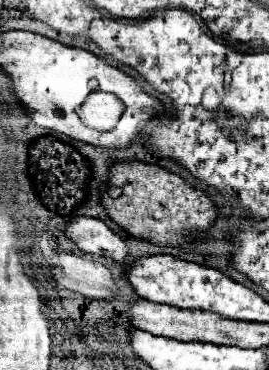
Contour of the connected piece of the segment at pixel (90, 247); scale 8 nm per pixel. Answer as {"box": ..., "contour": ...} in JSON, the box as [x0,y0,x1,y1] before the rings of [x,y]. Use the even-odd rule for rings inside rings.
{"box":[67,216,129,262],"contour":[[[87,216],[73,218],[67,226],[67,236],[83,252],[97,254],[115,262],[127,262],[129,258],[129,246],[123,240],[123,236],[113,232],[99,218],[87,218]]]}

